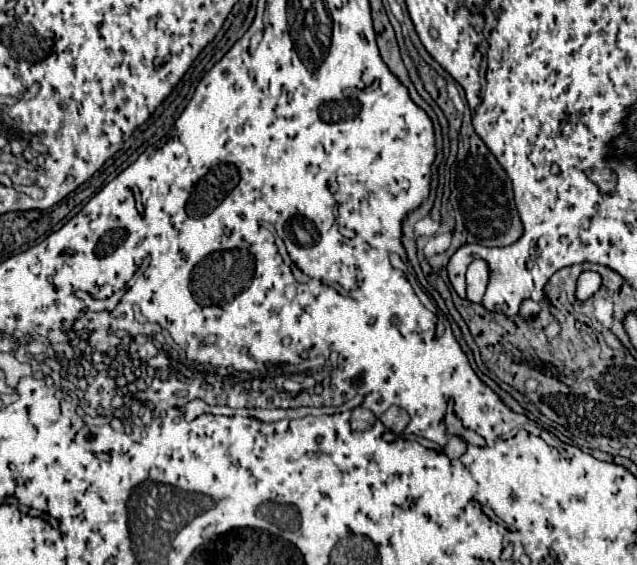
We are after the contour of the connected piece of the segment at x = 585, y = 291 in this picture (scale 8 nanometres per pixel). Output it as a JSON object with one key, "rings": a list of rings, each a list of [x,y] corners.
{"rings":[[[582,272],[578,276],[576,296],[580,302],[586,302],[598,290],[600,290],[600,274],[596,274],[596,272]]]}

